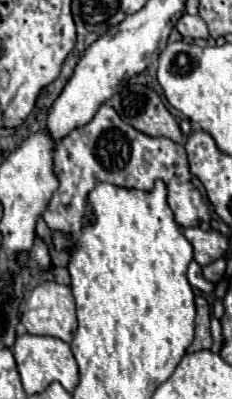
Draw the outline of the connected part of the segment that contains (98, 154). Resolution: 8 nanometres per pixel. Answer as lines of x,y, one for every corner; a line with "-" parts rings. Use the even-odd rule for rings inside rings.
106,103
98,109
96,117
88,125
74,129
56,145
52,169
60,183
44,213
44,221
52,231
70,233
72,237
80,233
82,217
88,213
88,191
92,191
98,183
152,189
156,179
166,181
168,205
174,211
176,223
180,227
194,227
200,221
210,221
202,193
192,183
194,175
190,173
184,147
168,137
150,137
136,131
124,123
120,115

